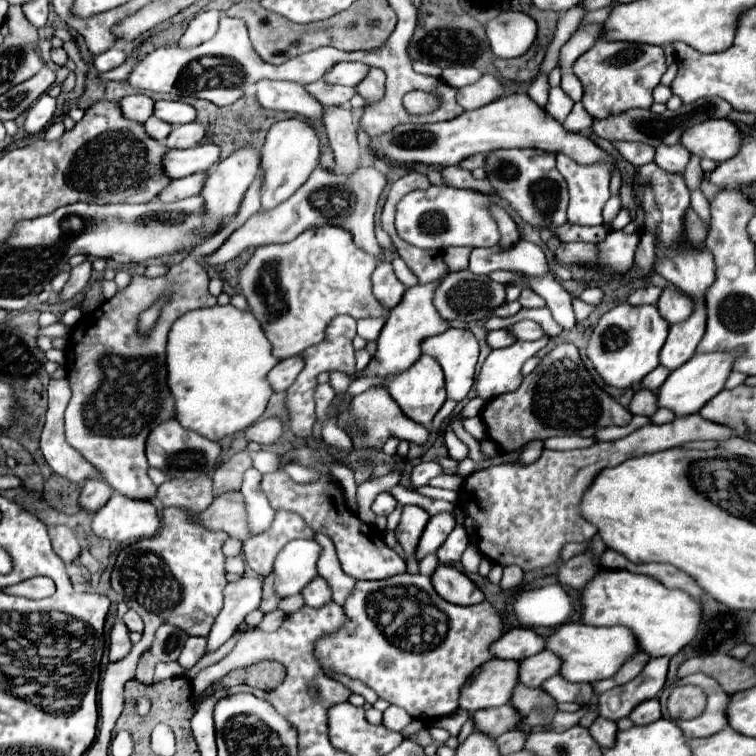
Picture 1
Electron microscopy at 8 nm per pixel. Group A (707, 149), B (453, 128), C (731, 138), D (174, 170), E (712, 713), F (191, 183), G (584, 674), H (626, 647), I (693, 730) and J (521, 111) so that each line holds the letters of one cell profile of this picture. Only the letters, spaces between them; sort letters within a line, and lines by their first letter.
A C
B J
D
E I
F
G H

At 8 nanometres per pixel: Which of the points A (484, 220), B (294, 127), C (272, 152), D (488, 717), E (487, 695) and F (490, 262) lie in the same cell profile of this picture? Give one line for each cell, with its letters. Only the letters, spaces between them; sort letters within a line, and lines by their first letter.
A
B C
D
E
F

